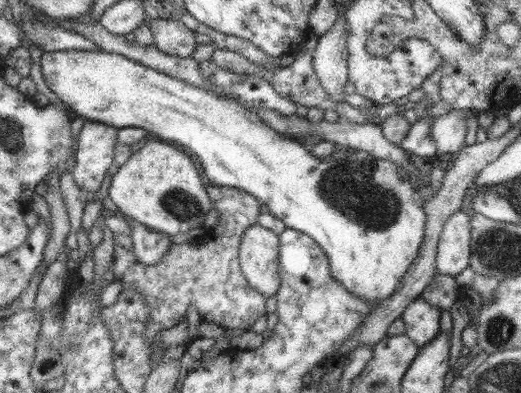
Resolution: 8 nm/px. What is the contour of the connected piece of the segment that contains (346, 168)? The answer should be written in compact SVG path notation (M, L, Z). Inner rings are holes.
M64 50L64 51L46 51L41 53L40 69L42 79L45 81L48 89L60 99L62 104L68 106L76 115L86 120L100 122L117 128L121 127L139 127L144 131L154 133L162 141L171 143L180 149L184 149L193 158L198 159L198 166L202 174L206 177L210 184L216 186L224 186L226 188L235 188L239 191L252 195L263 208L265 208L276 219L280 219L285 227L300 231L304 235L308 235L326 255L331 276L340 283L341 287L347 289L353 296L371 302L374 300L383 300L392 293L392 290L398 285L399 279L404 272L410 267L412 261L416 259L419 253L420 245L423 239L425 229L425 214L423 211L424 198L419 192L414 191L408 173L402 166L396 165L393 161L374 158L369 153L362 150L347 149L345 154L338 154L329 161L320 161L314 157L309 151L300 146L292 137L274 131L269 125L266 125L258 114L245 108L238 102L220 97L205 89L188 85L169 75L164 75L155 69L150 69L146 65L136 63L127 57L118 55L117 53L106 53L105 51L80 51L80 50Z

